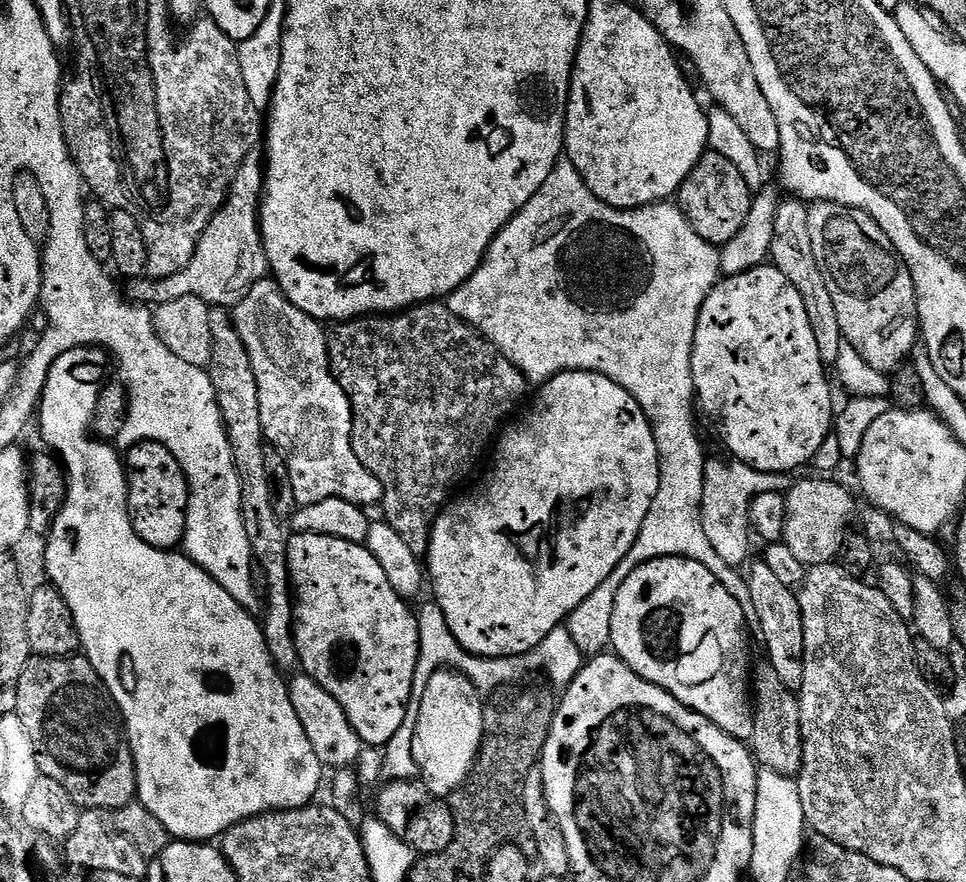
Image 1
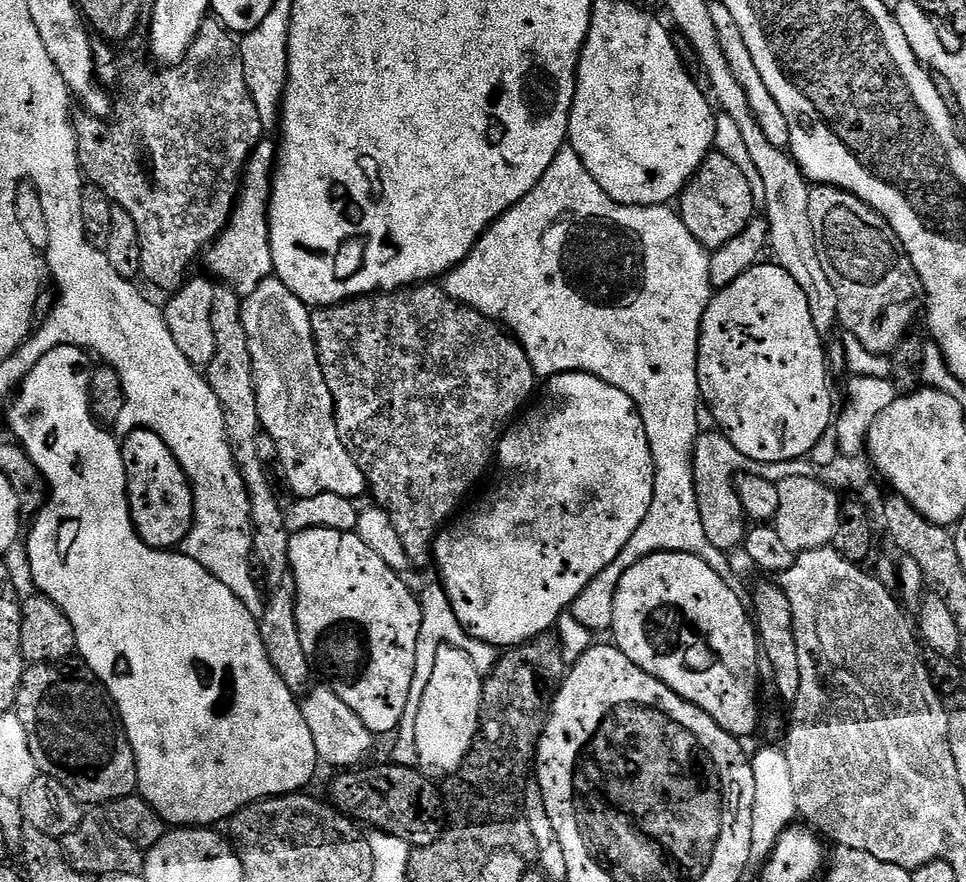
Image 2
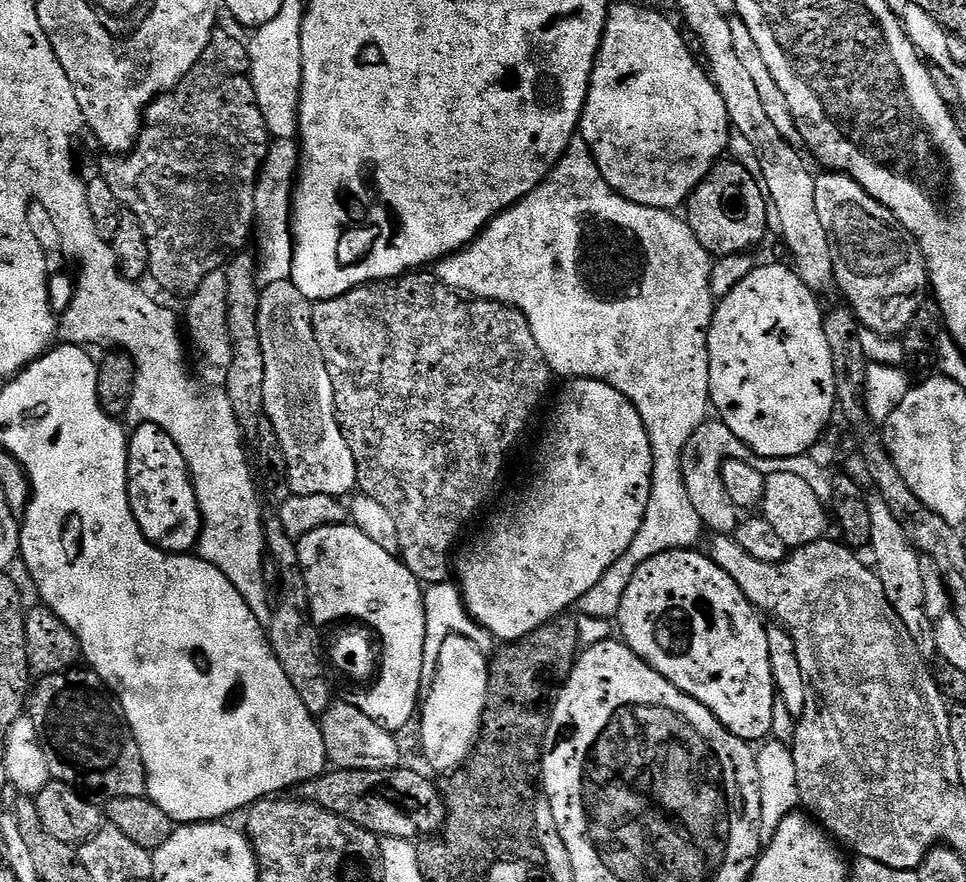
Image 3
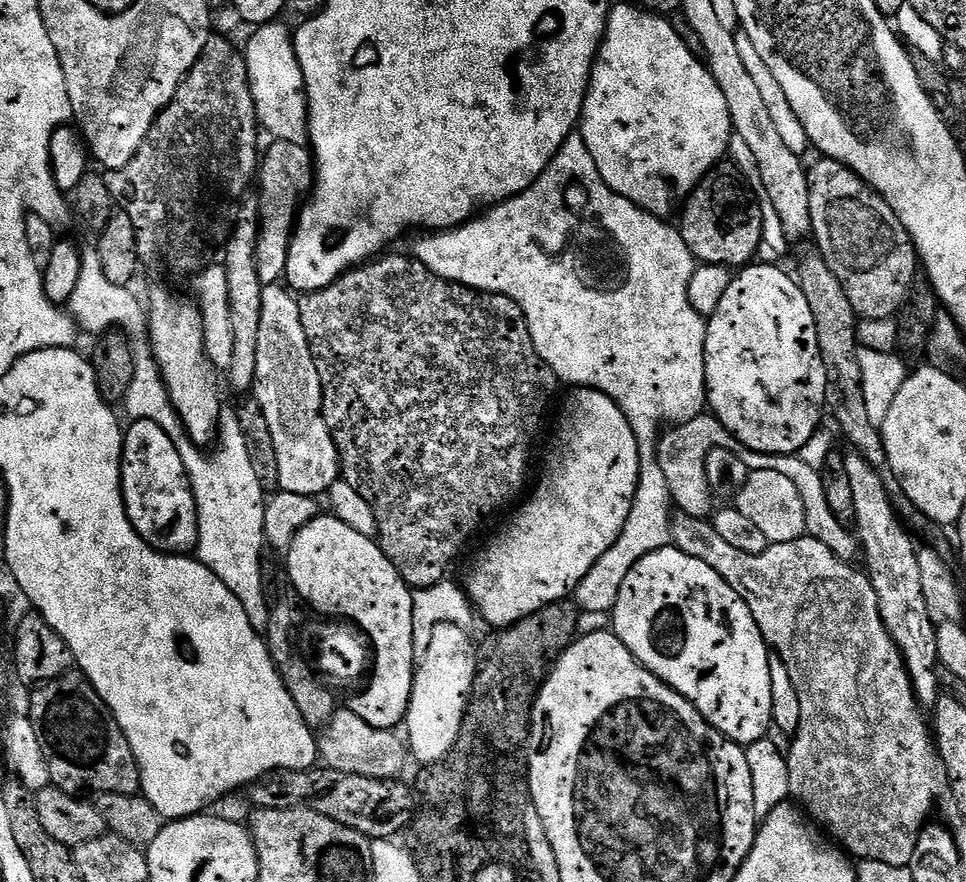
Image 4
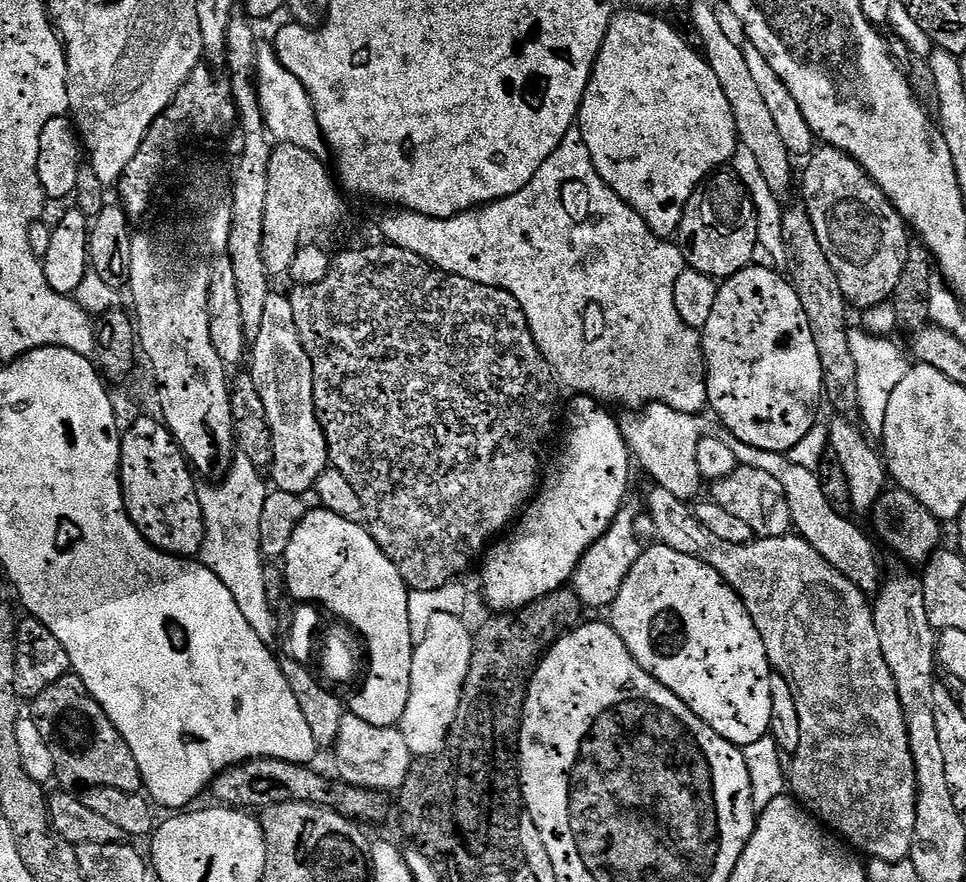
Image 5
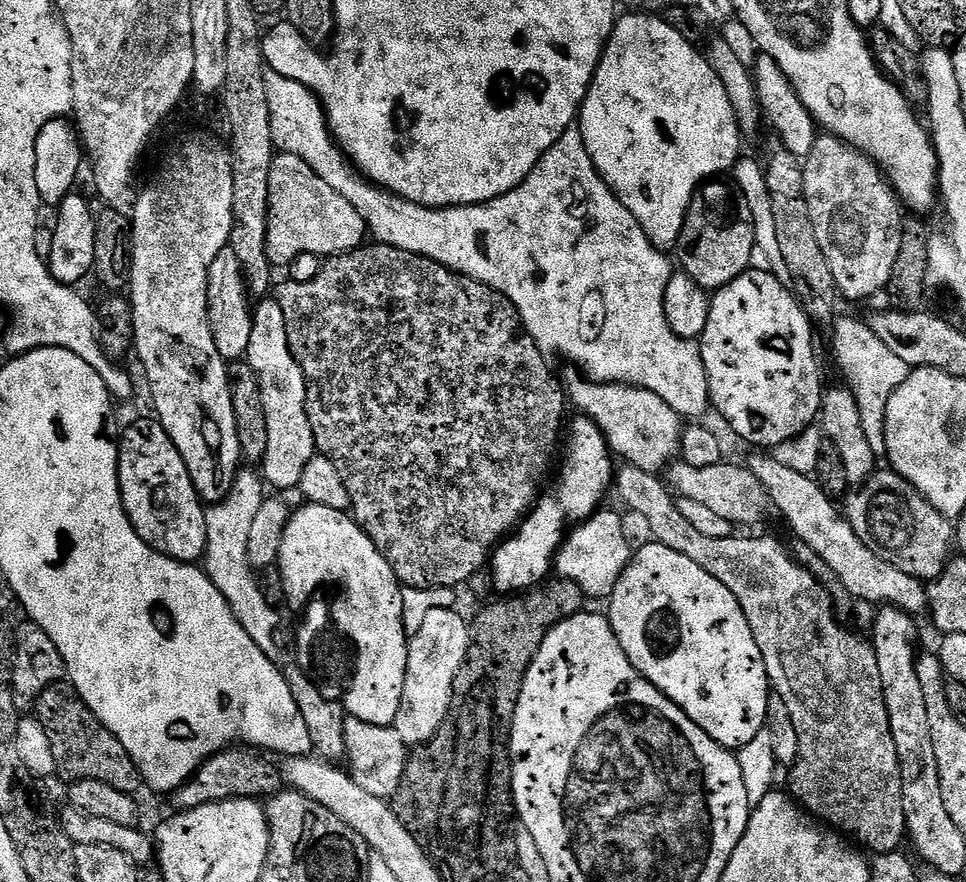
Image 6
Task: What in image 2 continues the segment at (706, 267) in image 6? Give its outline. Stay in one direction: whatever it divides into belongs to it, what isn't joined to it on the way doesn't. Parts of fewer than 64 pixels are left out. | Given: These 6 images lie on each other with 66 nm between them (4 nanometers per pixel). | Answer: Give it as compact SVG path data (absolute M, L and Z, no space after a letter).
M716 150L704 159L699 171L680 193L678 214L683 218L686 230L690 230L704 248L715 250L741 236L753 223L756 200L758 204L757 193L756 196L752 193L747 174L730 157Z

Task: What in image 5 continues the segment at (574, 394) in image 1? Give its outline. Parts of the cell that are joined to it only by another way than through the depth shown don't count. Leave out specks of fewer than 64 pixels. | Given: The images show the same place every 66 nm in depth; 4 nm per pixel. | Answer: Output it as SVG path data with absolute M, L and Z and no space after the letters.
M576 394L571 398L573 400L569 402L568 409L566 404L562 412L564 445L560 448L560 457L553 462L549 472L547 469L543 473L538 491L523 509L515 527L503 538L497 539L483 557L484 573L480 580L484 583L484 600L493 608L493 613L515 612L517 608L525 608L546 594L565 587L575 574L582 557L607 534L608 528L628 500L628 479L634 469L634 457L628 451L619 419L615 415L612 417L604 409L607 407L593 397Z

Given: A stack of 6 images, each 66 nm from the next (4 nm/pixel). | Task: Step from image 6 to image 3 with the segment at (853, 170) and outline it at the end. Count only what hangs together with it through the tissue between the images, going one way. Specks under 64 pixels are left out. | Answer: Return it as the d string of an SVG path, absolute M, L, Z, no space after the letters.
M828 170L823 174L825 176L816 176L814 202L818 206L818 219L822 222L822 230L825 231L826 242L830 248L835 287L844 291L845 298L849 300L845 301L863 327L865 324L870 331L881 332L884 336L892 336L895 332L903 333L920 305L925 303L924 291L927 293L930 288L928 269L919 251L914 250L913 245L887 219L879 220L864 209L875 209L877 202L870 194L866 194L866 190L862 190L862 186L858 186L858 182L842 172Z

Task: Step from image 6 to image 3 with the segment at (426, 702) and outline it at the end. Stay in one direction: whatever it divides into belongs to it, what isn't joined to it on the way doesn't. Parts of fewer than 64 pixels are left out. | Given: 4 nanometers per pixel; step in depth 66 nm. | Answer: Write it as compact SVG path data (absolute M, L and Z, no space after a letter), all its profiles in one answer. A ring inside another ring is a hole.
M451 634L439 644L442 654L439 674L431 674L427 692L430 704L421 703L418 708L418 724L420 720L420 748L424 751L424 760L429 769L436 772L456 763L466 744L462 738L470 738L472 724L478 720L478 708L482 705L484 684L488 678L489 657L472 640L459 634ZM440 704L440 716L434 716L434 706ZM426 707L428 710L426 710Z

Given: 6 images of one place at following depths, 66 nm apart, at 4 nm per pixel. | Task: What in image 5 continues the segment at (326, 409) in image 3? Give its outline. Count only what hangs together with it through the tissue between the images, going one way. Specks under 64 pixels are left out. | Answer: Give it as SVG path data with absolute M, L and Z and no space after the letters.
M269 294L266 298L262 330L258 330L258 338L251 341L250 360L251 356L250 371L258 386L258 394L262 394L262 406L266 406L274 442L271 483L286 494L304 496L315 489L320 475L330 467L330 461L324 431L314 406L312 363L298 338L298 326L294 326L294 312L290 310L287 295Z

